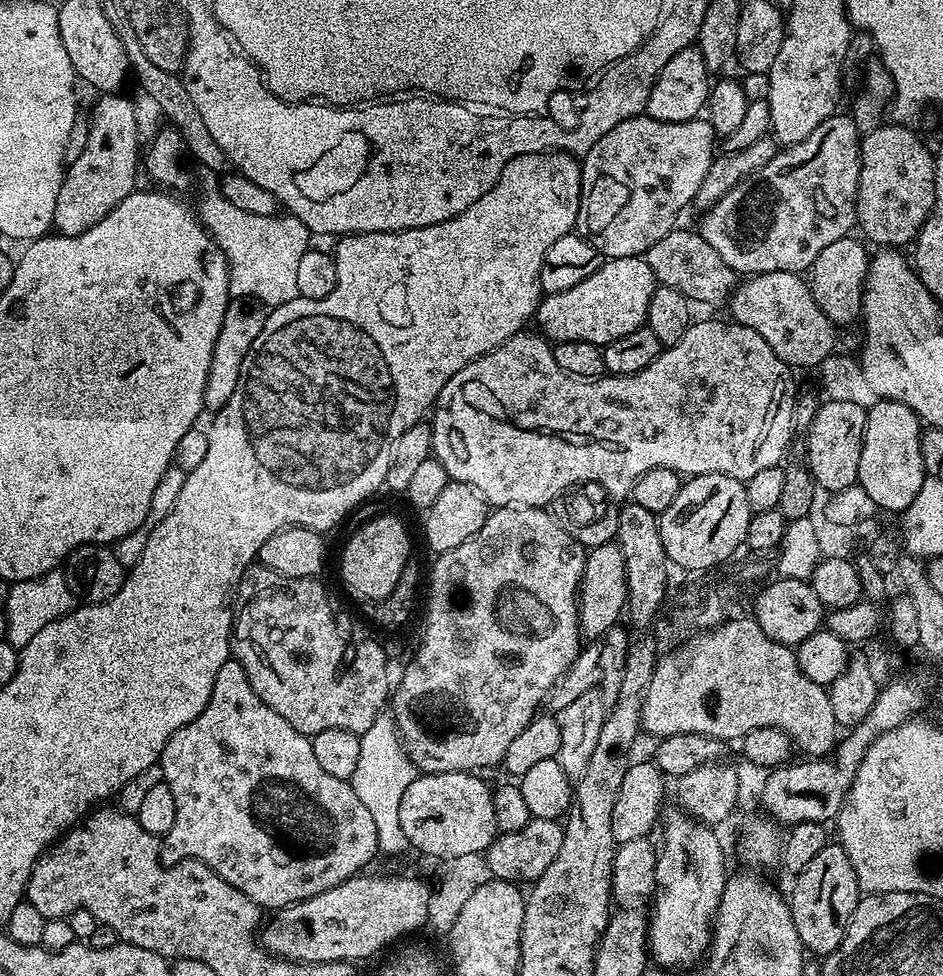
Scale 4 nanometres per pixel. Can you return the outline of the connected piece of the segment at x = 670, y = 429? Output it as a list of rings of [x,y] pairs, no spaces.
[[[700,320],[692,322],[681,340],[676,345],[665,347],[646,370],[629,376],[613,376],[605,374],[599,380],[579,380],[562,370],[558,362],[554,362],[552,353],[553,345],[543,335],[532,330],[525,330],[514,334],[502,346],[490,350],[484,356],[480,356],[474,362],[470,362],[446,386],[442,386],[440,396],[436,399],[434,411],[430,416],[430,427],[432,429],[432,456],[442,462],[449,480],[466,482],[474,486],[484,495],[489,505],[496,508],[507,508],[519,506],[522,508],[544,508],[551,505],[552,501],[575,484],[601,484],[608,491],[609,496],[619,498],[627,497],[632,491],[634,482],[646,470],[655,468],[669,468],[679,472],[681,477],[691,478],[702,474],[726,474],[735,480],[749,480],[758,474],[758,470],[766,470],[770,466],[780,464],[785,459],[784,451],[792,440],[794,425],[792,422],[792,411],[796,405],[798,387],[792,381],[793,369],[789,368],[770,346],[766,346],[766,338],[746,326],[724,320]]]

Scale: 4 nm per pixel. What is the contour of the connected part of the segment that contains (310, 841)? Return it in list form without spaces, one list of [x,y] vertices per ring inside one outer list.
[[[228,659],[222,670],[218,670],[218,678],[214,678],[214,690],[210,690],[210,702],[206,702],[206,710],[202,710],[202,714],[198,714],[194,722],[182,726],[182,730],[173,734],[170,742],[166,742],[158,763],[164,775],[162,783],[170,786],[170,794],[174,794],[174,826],[170,826],[166,837],[173,857],[197,860],[210,866],[210,870],[214,870],[218,878],[242,890],[242,894],[260,905],[261,909],[279,910],[309,900],[311,896],[322,894],[338,886],[343,880],[363,873],[367,869],[364,867],[378,856],[378,830],[374,830],[373,818],[366,806],[362,806],[358,794],[354,794],[351,783],[342,778],[334,778],[334,774],[326,774],[326,770],[322,770],[318,758],[314,758],[311,739],[294,730],[294,726],[290,726],[290,722],[282,718],[282,714],[274,714],[274,710],[270,710],[270,706],[266,706],[266,702],[262,702],[262,698],[254,694],[246,678],[246,670],[242,670],[242,666],[234,659]]]

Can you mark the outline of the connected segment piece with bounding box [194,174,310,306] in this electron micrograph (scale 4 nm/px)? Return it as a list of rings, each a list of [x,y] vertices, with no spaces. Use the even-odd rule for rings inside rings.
[[[204,174],[200,180],[200,197],[194,203],[194,211],[200,218],[205,230],[210,233],[212,240],[220,247],[226,262],[228,263],[228,295],[232,298],[247,298],[258,300],[265,306],[285,304],[298,297],[298,261],[302,254],[309,251],[310,233],[308,227],[296,216],[277,214],[263,216],[262,214],[249,214],[247,210],[241,210],[234,206],[220,193],[220,185],[217,177],[212,174]]]

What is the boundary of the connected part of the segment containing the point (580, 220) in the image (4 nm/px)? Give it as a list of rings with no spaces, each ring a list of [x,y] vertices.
[[[641,114],[630,118],[626,122],[618,122],[618,126],[614,126],[614,130],[610,130],[610,134],[602,134],[598,138],[598,142],[594,142],[594,146],[589,152],[583,153],[582,167],[580,169],[580,205],[578,206],[578,218],[576,219],[575,231],[586,242],[590,242],[590,246],[594,246],[599,250],[601,257],[604,258],[622,258],[623,256],[643,257],[647,253],[650,246],[654,246],[654,242],[658,242],[658,238],[662,238],[665,234],[677,227],[680,211],[687,204],[691,205],[698,194],[698,186],[702,186],[702,178],[706,178],[706,170],[710,170],[714,159],[714,153],[718,148],[718,137],[712,125],[707,119],[697,118],[695,120],[684,122],[660,122],[654,118]]]

